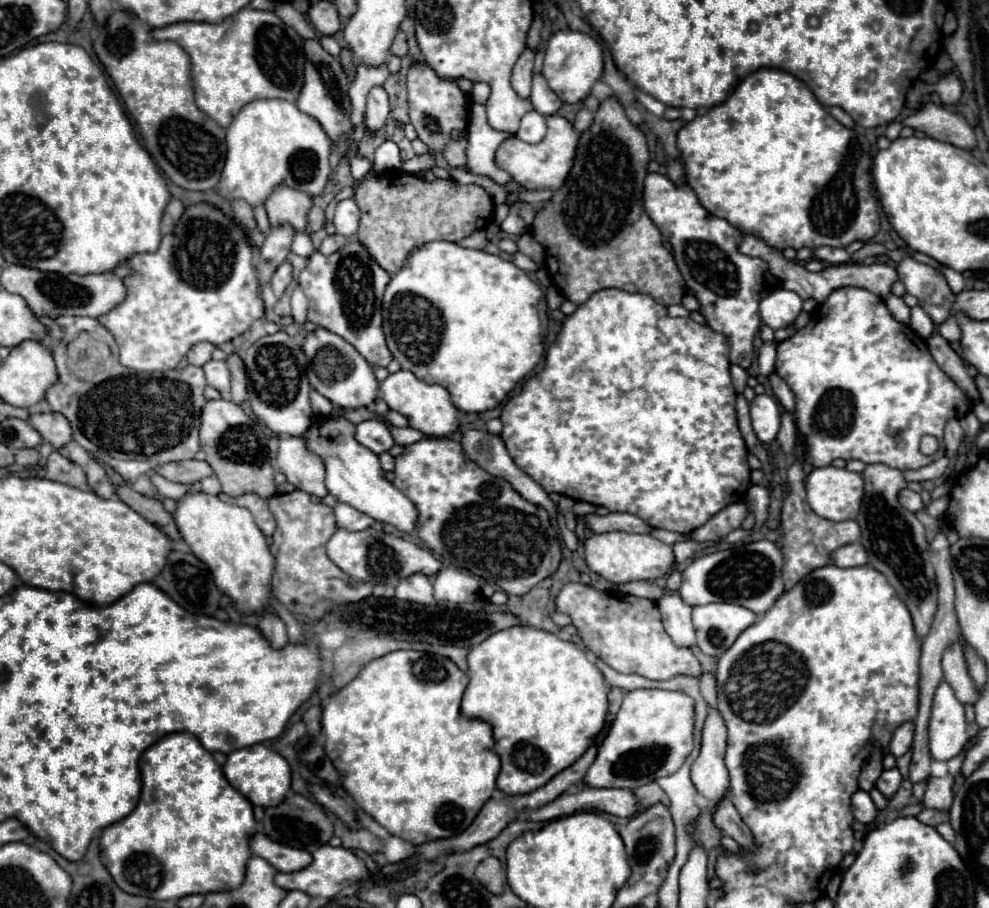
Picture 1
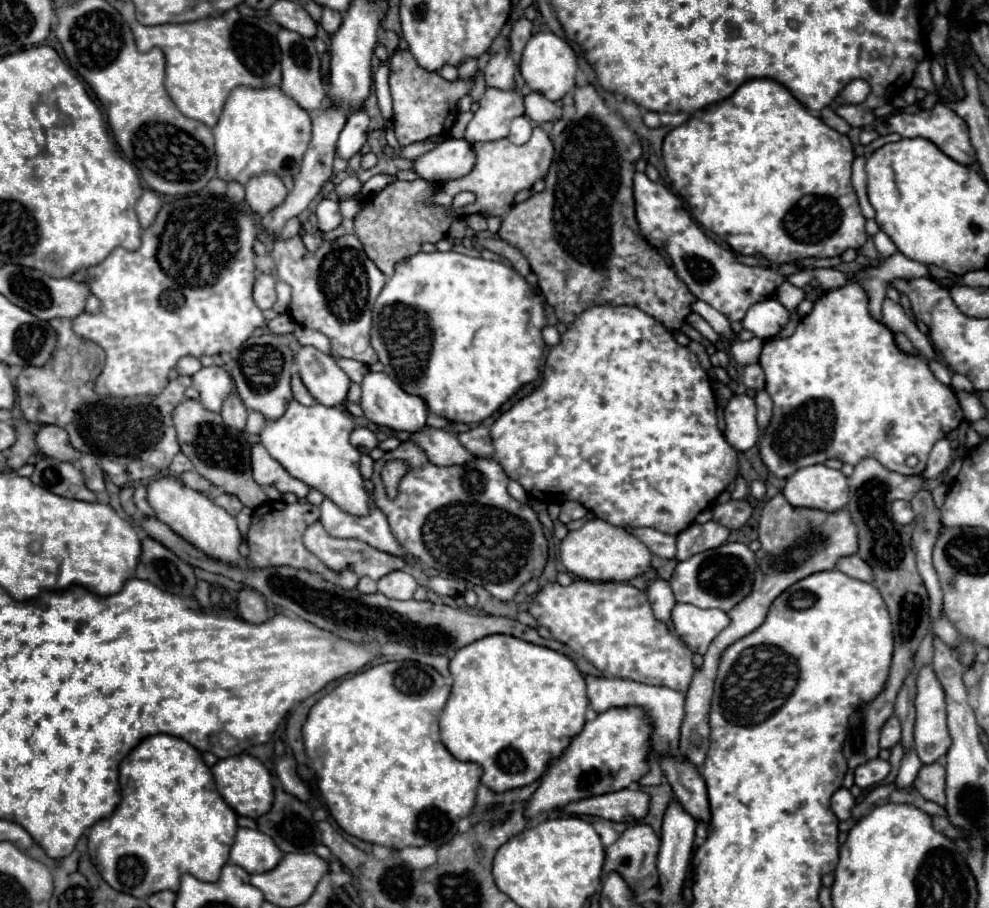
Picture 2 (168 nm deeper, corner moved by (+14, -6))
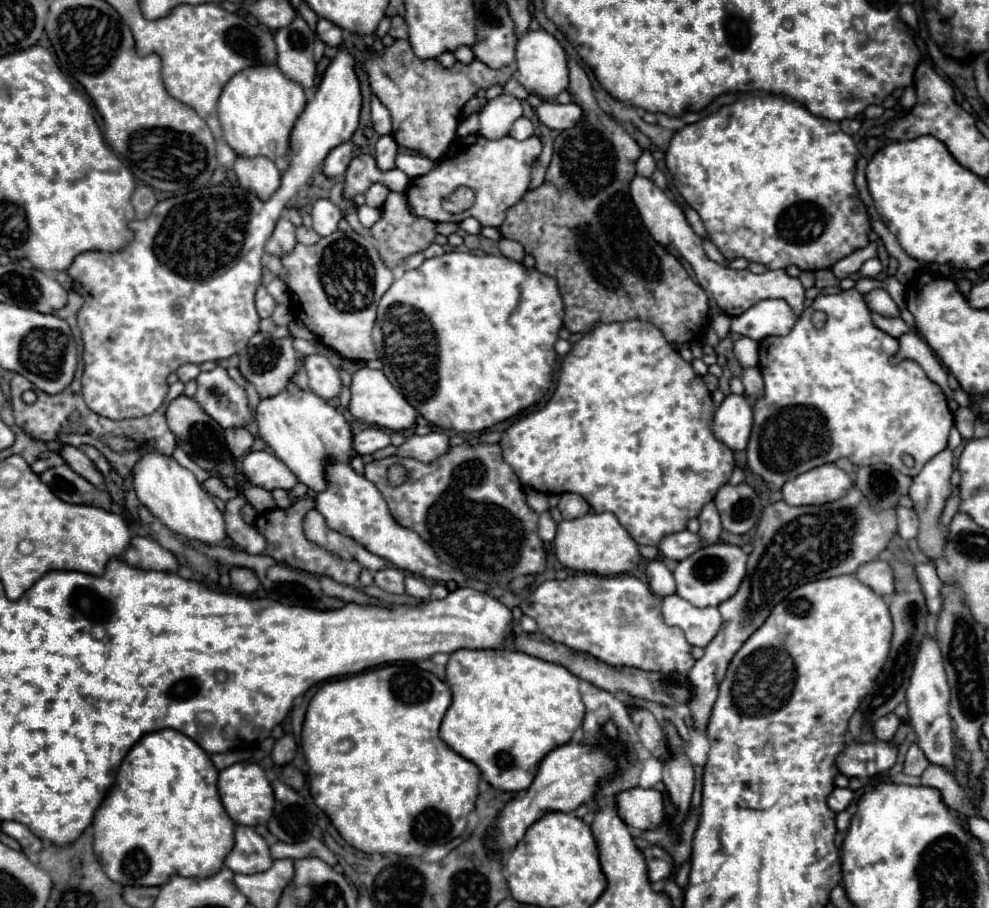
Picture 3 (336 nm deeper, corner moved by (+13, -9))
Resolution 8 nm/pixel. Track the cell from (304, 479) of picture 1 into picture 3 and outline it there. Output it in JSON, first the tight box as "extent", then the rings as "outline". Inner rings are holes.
{"extent":[243,451,299,491],"outline":[[[267,451],[247,453],[243,459],[243,473],[253,485],[263,487],[267,491],[273,489],[291,491],[299,483],[297,477],[273,453]]]}

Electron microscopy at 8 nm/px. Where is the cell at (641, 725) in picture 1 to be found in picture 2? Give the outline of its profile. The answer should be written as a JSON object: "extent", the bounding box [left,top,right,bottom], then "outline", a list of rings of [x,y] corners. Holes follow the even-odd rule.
{"extent":[524,708,650,818],"outline":[[[612,708],[598,714],[592,722],[586,722],[582,732],[572,738],[562,756],[548,764],[548,770],[540,778],[540,786],[526,802],[524,816],[536,818],[542,812],[564,808],[570,802],[616,792],[638,782],[646,772],[646,752],[650,740],[650,724],[640,708]]]}

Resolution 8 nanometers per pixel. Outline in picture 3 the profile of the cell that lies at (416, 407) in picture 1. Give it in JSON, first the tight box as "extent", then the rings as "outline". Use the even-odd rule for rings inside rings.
{"extent":[349,367,419,431],"outline":[[[361,367],[353,373],[353,383],[351,383],[351,405],[349,411],[355,419],[365,421],[365,423],[375,423],[383,429],[391,431],[407,431],[415,425],[419,413],[401,397],[401,393],[389,383],[383,371],[375,371],[369,367]]]}

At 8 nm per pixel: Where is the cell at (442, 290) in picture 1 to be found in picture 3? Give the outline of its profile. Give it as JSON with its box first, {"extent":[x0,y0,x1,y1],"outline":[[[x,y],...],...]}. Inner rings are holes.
{"extent":[373,251,563,433],"outline":[[[453,251],[453,253],[445,253],[441,257],[425,259],[421,267],[405,271],[399,279],[395,279],[395,283],[387,289],[387,293],[379,301],[377,321],[375,321],[375,329],[373,329],[373,341],[377,345],[377,353],[379,353],[379,359],[383,363],[383,373],[387,375],[391,385],[429,423],[443,427],[443,429],[449,429],[449,431],[459,431],[459,433],[473,433],[473,431],[481,433],[481,431],[517,415],[519,411],[523,411],[523,409],[527,409],[533,403],[543,399],[543,395],[547,393],[547,389],[551,385],[551,377],[553,377],[553,363],[555,363],[553,345],[559,339],[557,333],[559,333],[561,325],[563,325],[563,301],[561,301],[561,295],[557,291],[557,283],[553,277],[547,277],[547,275],[539,273],[537,269],[527,269],[521,263],[509,261],[507,257],[501,257],[501,255]]]}

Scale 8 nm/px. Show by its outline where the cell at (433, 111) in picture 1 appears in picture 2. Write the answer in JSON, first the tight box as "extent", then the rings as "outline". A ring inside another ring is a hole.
{"extent":[390,50,472,146],"outline":[[[396,50],[390,56],[390,94],[394,104],[394,132],[400,146],[408,146],[434,132],[448,132],[458,114],[456,102],[466,96],[472,88],[472,80],[456,78],[452,82],[444,80],[438,72],[428,72],[416,64],[408,50]]]}

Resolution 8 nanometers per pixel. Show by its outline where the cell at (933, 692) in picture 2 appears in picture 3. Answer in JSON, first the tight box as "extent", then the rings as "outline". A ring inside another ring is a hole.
{"extent":[907,637,955,771],"outline":[[[925,637],[925,641],[921,643],[921,649],[919,649],[913,673],[911,673],[909,689],[907,689],[909,723],[917,735],[919,749],[925,753],[925,757],[935,765],[941,765],[941,767],[953,771],[955,739],[953,739],[953,719],[949,715],[949,703],[951,703],[951,691],[949,691],[949,683],[945,677],[939,645],[933,639]]]}

